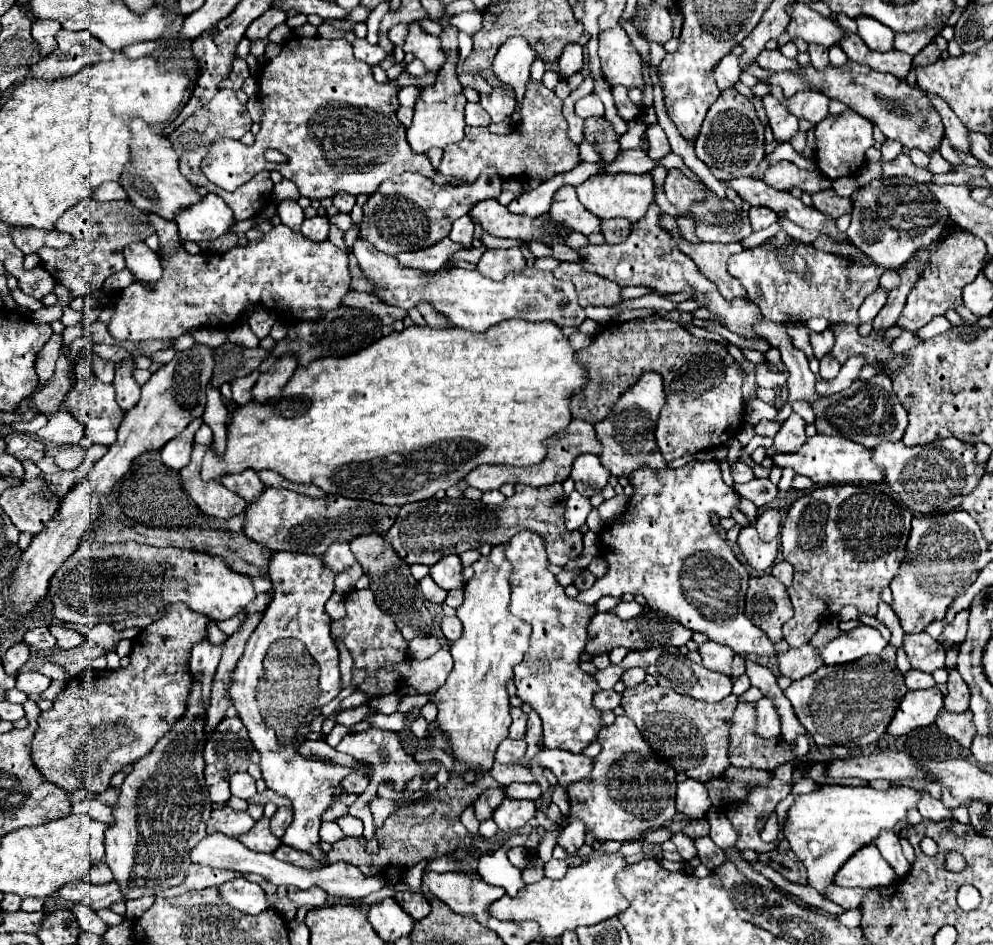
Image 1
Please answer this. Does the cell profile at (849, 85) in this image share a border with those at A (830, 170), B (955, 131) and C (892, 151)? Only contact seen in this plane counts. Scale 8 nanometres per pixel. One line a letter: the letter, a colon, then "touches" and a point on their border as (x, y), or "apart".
A: touches (861, 116)
B: touches (938, 114)
C: touches (898, 142)

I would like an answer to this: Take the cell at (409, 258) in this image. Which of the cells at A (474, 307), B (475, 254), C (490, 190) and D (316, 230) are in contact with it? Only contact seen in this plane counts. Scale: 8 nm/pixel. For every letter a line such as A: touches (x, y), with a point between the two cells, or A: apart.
A: touches (417, 267)
B: touches (453, 253)
C: touches (422, 249)
D: apart

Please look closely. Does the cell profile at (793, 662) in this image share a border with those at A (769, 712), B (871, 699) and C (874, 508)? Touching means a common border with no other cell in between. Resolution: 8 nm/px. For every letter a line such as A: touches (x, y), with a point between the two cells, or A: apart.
A: apart
B: touches (807, 674)
C: touches (799, 646)

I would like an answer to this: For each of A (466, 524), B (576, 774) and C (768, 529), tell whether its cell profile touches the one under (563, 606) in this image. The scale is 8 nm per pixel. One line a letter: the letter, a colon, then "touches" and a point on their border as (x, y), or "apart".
A: touches (538, 536)
B: touches (562, 750)
C: apart

